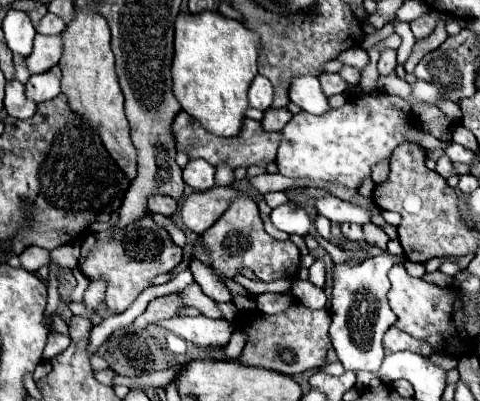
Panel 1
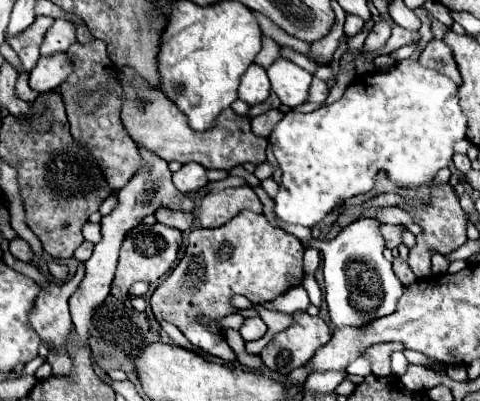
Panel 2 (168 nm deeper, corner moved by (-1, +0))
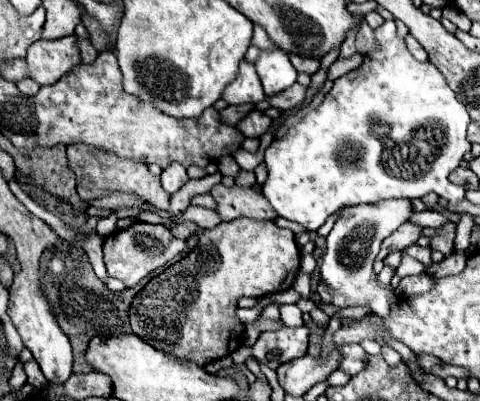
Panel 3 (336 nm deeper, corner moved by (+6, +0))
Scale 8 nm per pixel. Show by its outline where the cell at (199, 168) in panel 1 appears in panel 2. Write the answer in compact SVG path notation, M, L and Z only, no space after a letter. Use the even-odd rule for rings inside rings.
M187 163L177 173L173 173L173 183L183 193L199 191L209 183L207 169L203 165L199 165L199 163Z

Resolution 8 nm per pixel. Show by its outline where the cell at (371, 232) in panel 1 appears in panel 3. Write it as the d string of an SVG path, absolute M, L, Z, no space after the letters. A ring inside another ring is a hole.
M404 223L398 231L394 231L390 237L386 237L382 241L382 249L378 253L380 259L384 259L388 253L392 251L404 251L408 245L416 243L418 237L422 235L422 227L414 225L414 223Z

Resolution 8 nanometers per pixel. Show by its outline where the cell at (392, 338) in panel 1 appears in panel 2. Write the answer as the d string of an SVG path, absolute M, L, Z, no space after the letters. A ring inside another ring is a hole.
M379 343L371 345L367 353L371 353L371 371L377 377L387 377L391 375L391 353L393 351L405 351L401 343Z

